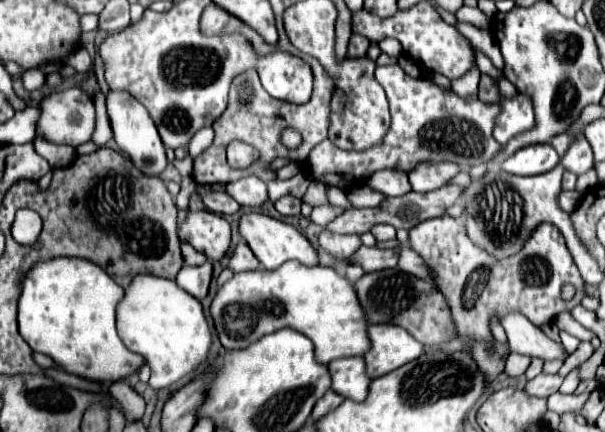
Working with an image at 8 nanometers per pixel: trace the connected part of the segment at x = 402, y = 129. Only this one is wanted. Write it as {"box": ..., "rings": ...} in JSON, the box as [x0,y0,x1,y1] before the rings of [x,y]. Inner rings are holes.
{"box":[309,65,503,189],"rings":[[[399,65],[377,67],[375,77],[385,89],[391,105],[391,129],[383,143],[367,151],[347,153],[325,139],[309,155],[309,171],[313,179],[345,189],[355,179],[365,181],[379,169],[399,167],[409,171],[421,161],[453,161],[465,169],[489,163],[503,149],[493,139],[493,125],[501,111],[499,103],[483,103],[479,97],[459,97],[455,91],[443,89],[431,79],[409,77]]]}

